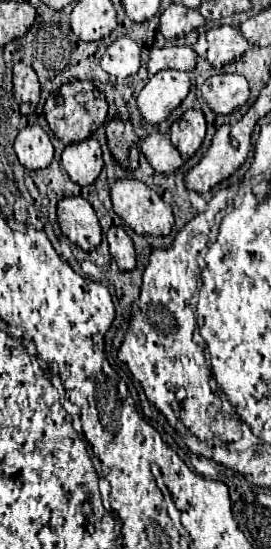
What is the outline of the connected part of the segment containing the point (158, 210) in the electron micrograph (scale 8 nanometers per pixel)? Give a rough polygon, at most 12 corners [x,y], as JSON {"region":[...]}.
{"region":[[145,183],[111,185],[115,213],[137,235],[169,235],[171,207]]}

